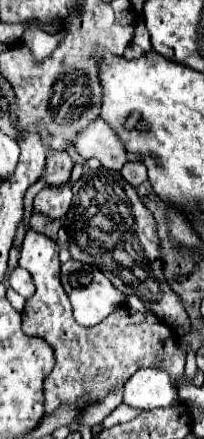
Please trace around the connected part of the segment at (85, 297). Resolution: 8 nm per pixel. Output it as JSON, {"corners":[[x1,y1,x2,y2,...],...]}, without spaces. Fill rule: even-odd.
{"corners":[[68,260,62,264,62,286,72,302,74,308,74,318,80,326,94,326,100,324,108,314,112,314,116,308,126,304,126,296,118,292,112,282,92,264,82,264,78,260]]}

